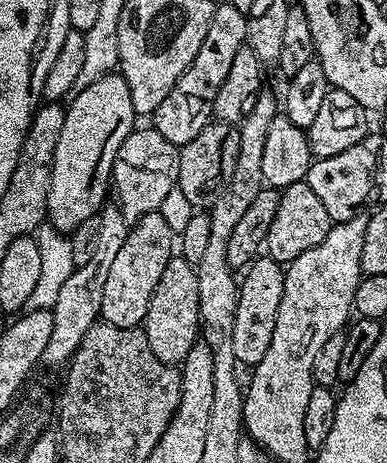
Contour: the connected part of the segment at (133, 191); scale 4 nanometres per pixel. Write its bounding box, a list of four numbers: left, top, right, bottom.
[112,128,180,224]

